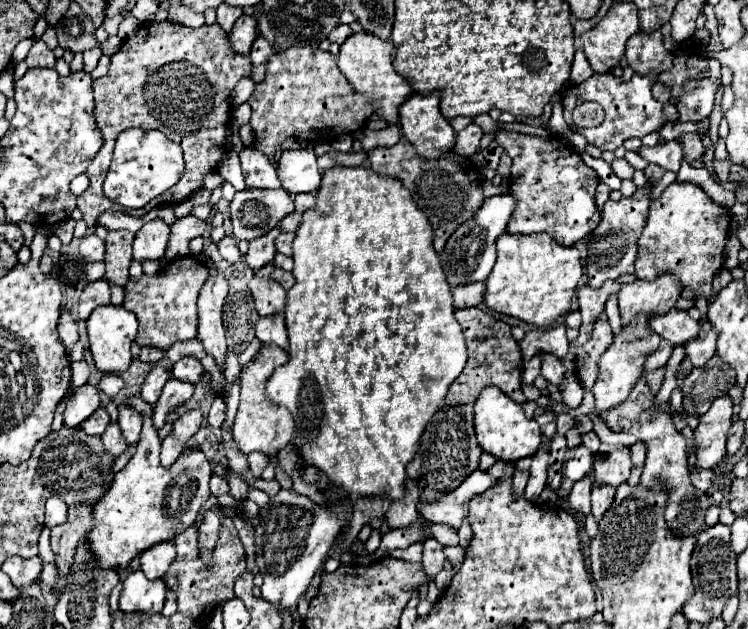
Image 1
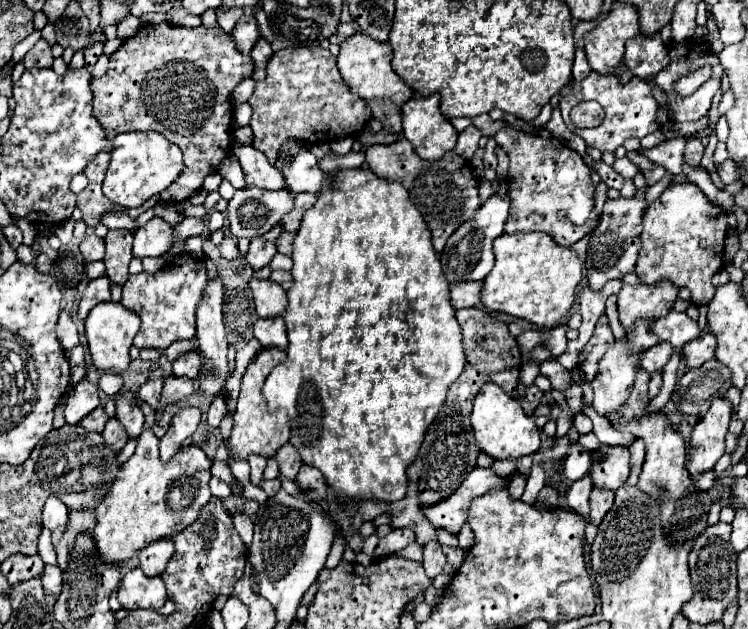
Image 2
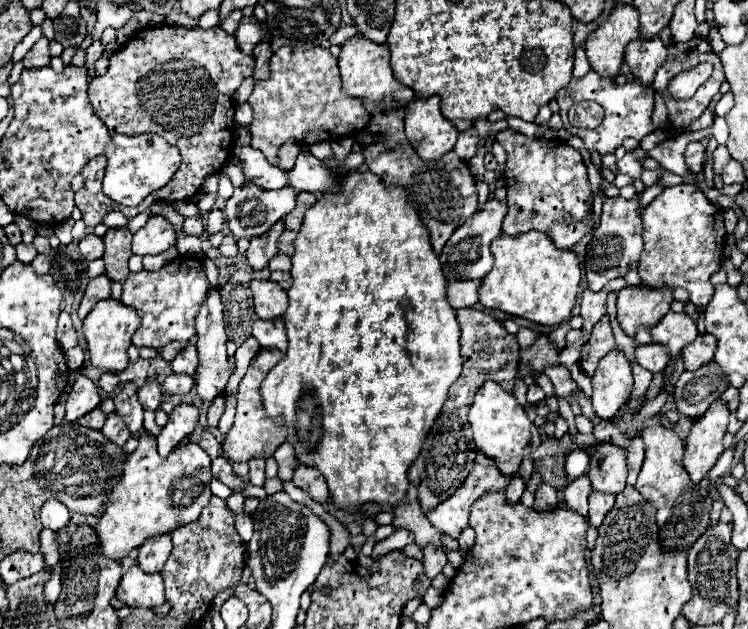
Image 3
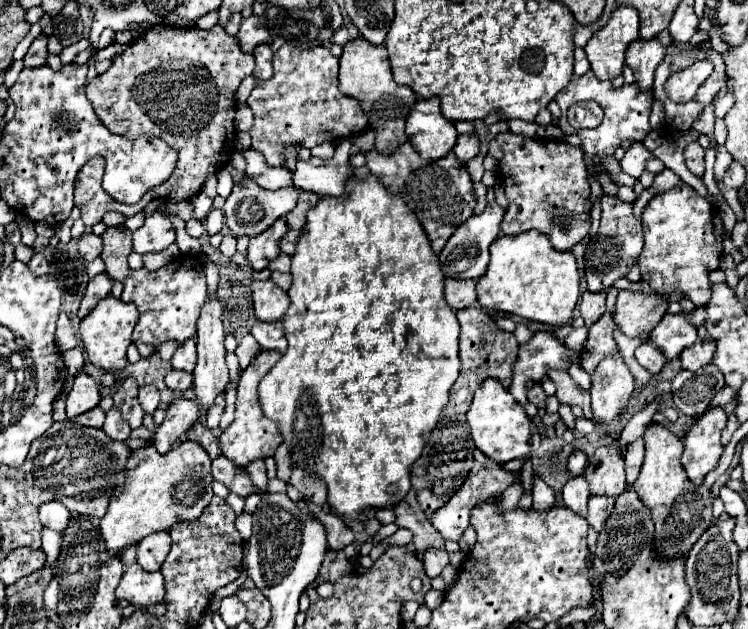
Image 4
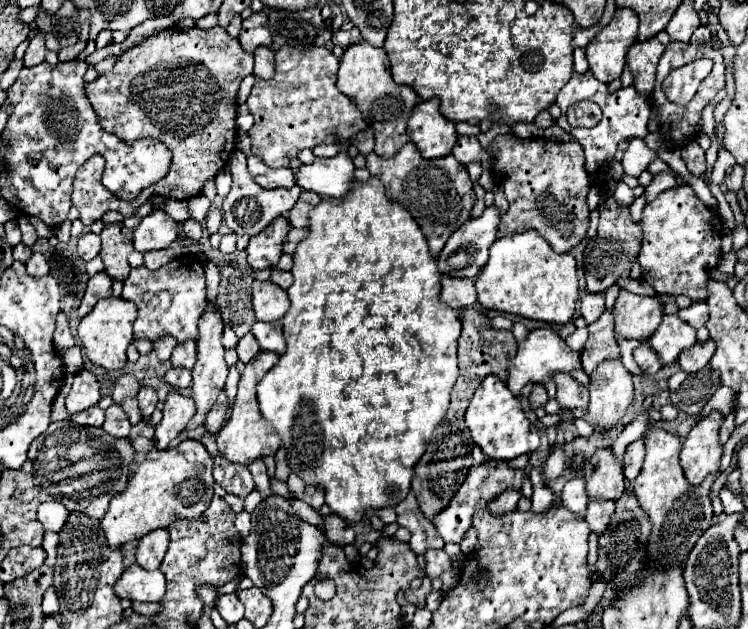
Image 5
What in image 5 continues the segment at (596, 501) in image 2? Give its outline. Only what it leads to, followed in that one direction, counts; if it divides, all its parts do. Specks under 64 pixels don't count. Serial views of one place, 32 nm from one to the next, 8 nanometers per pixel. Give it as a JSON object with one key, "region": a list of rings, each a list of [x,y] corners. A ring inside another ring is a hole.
{"region":[[[590,500],[588,512],[586,512],[586,522],[590,530],[594,530],[600,536],[606,530],[608,520],[612,518],[612,512],[614,512],[612,500]]]}

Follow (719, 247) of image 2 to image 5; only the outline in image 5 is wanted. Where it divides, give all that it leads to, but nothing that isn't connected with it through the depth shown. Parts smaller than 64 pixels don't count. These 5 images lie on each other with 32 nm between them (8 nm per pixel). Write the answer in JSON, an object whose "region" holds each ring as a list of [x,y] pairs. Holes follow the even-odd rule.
{"region":[[[676,186],[646,204],[640,224],[644,230],[644,242],[638,256],[642,280],[660,296],[684,294],[690,300],[706,300],[708,276],[718,266],[722,238],[714,210],[710,210],[690,186]]]}

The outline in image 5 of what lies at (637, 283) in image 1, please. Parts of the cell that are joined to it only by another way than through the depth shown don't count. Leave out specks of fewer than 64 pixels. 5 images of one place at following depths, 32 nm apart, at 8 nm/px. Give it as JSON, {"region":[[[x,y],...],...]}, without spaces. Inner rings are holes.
{"region":[[[620,290],[612,314],[616,324],[614,330],[618,334],[644,342],[660,324],[664,304],[656,296],[640,296],[628,290]]]}

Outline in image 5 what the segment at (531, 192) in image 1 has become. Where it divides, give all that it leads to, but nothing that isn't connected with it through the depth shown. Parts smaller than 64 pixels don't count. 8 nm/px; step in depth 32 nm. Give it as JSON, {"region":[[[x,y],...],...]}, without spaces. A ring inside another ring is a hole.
{"region":[[[496,136],[494,148],[490,148],[494,156],[494,178],[502,186],[510,206],[508,212],[500,220],[502,234],[516,234],[524,230],[538,230],[552,250],[568,252],[570,248],[578,246],[588,232],[588,190],[590,190],[590,176],[584,172],[584,152],[580,144],[574,142],[554,142],[546,138],[520,138],[520,136]]]}

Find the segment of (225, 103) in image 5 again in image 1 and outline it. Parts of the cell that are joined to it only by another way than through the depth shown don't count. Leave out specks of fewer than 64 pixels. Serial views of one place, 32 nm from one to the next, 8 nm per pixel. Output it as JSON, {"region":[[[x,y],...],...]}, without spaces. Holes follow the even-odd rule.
{"region":[[[144,22],[138,32],[128,38],[112,56],[110,70],[104,78],[94,80],[96,98],[96,126],[102,132],[104,144],[90,162],[86,174],[90,186],[78,196],[78,208],[86,224],[96,226],[96,218],[106,210],[118,206],[104,196],[102,184],[108,172],[116,136],[126,128],[140,126],[146,130],[160,130],[184,150],[186,172],[176,186],[154,198],[146,208],[126,210],[132,216],[144,216],[156,206],[174,206],[192,196],[202,186],[202,178],[214,172],[218,160],[226,152],[226,128],[230,122],[230,92],[244,76],[250,76],[252,64],[248,56],[236,54],[218,24],[204,24],[202,28],[186,28],[174,22]]]}

